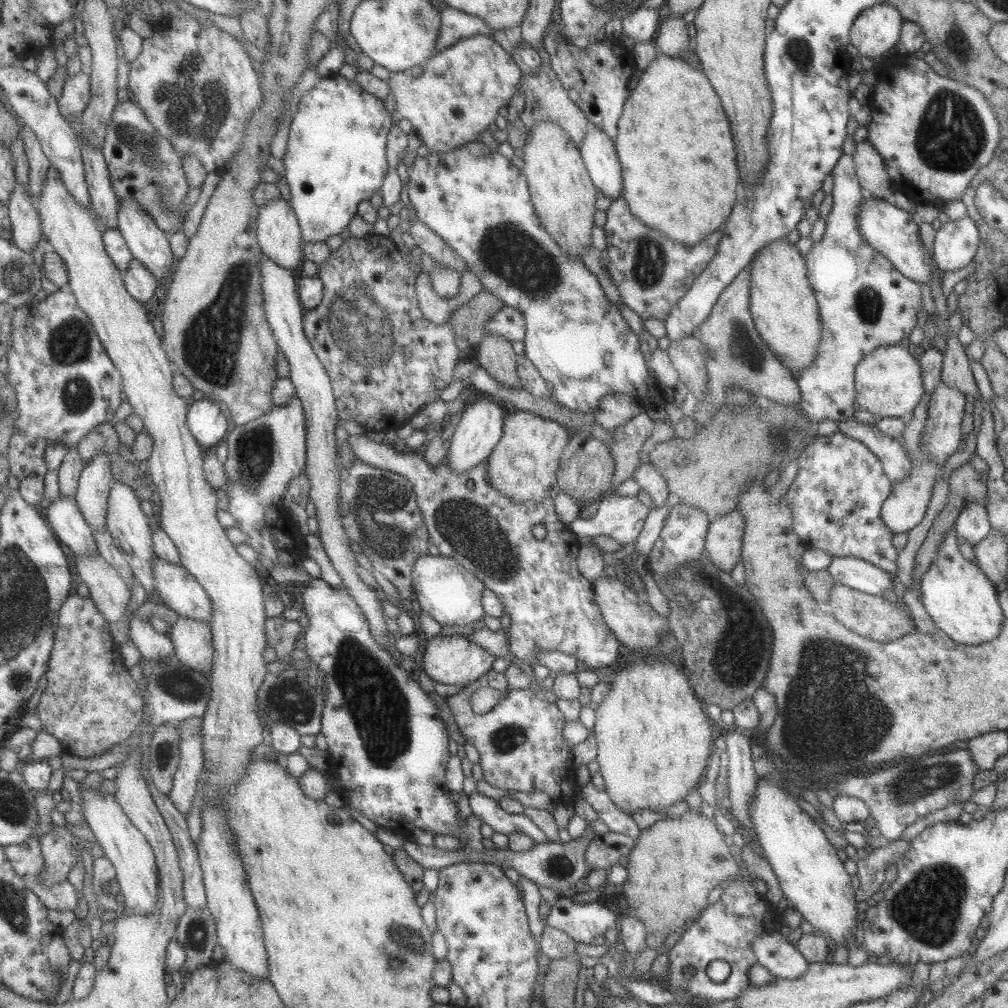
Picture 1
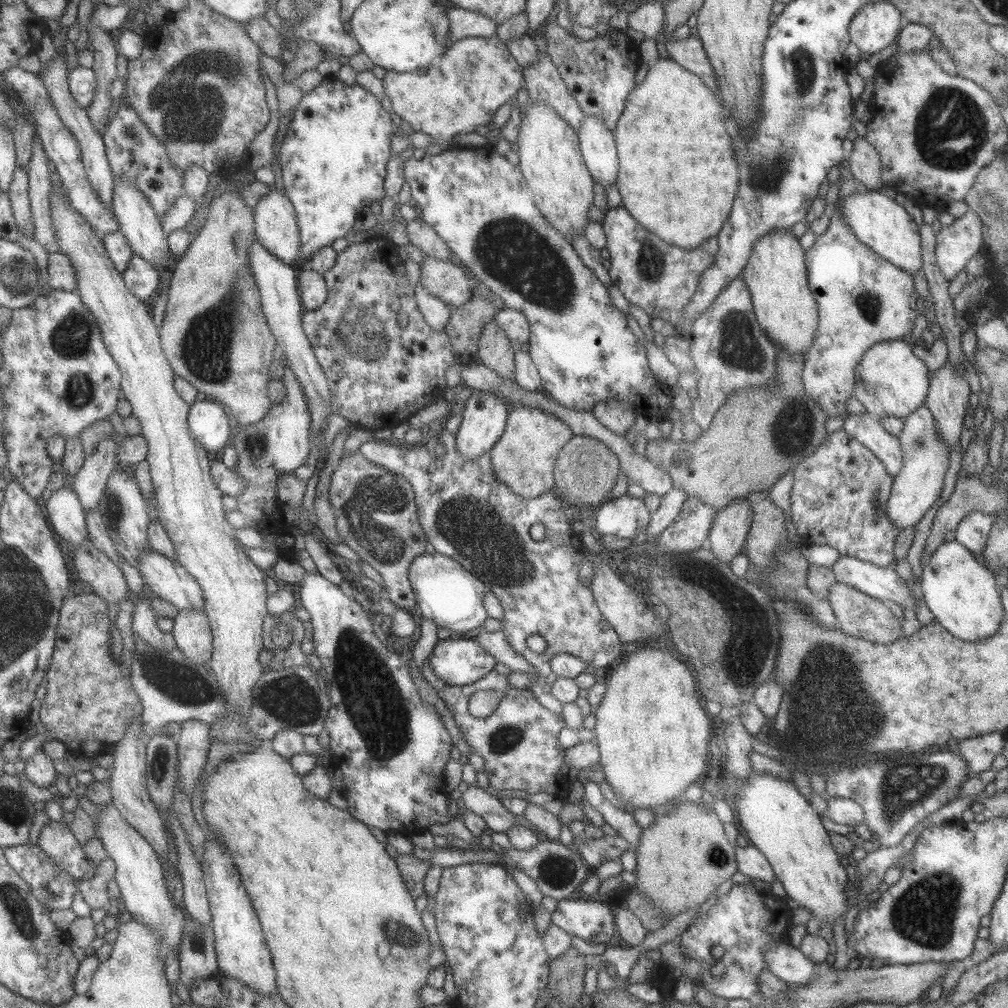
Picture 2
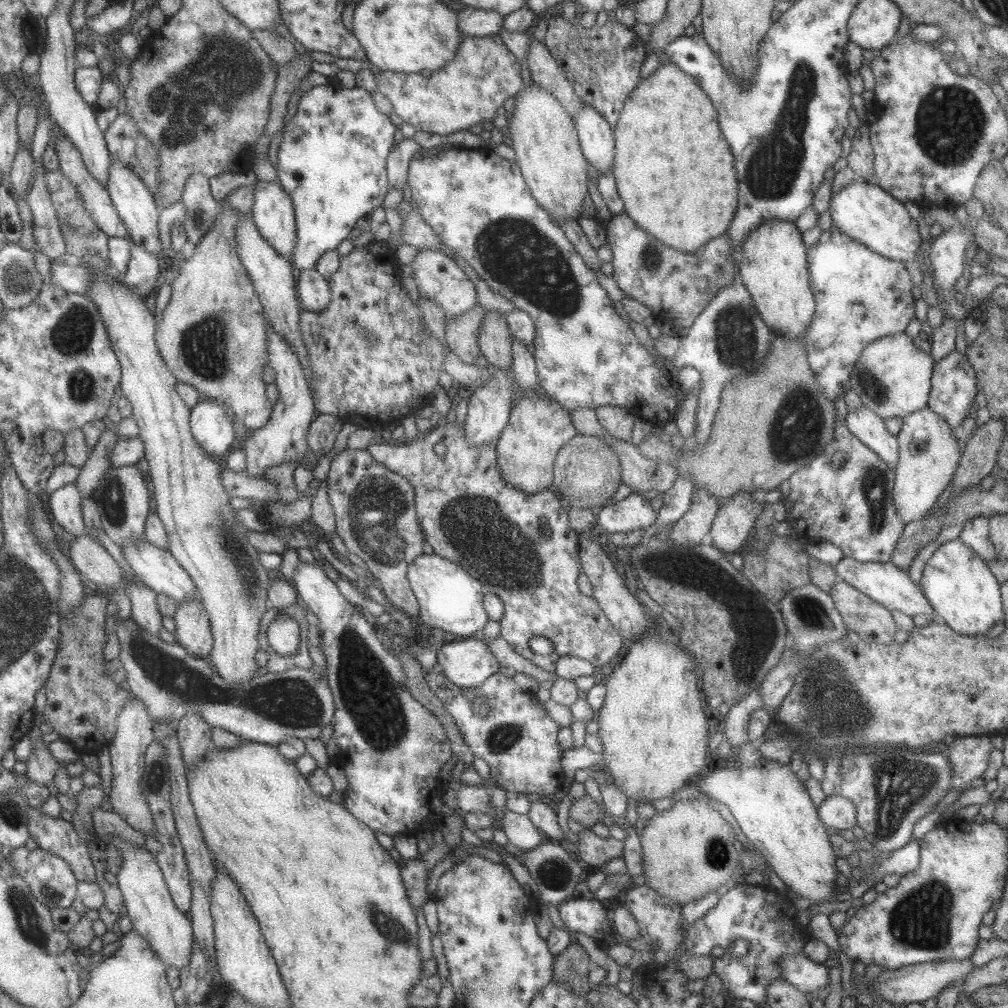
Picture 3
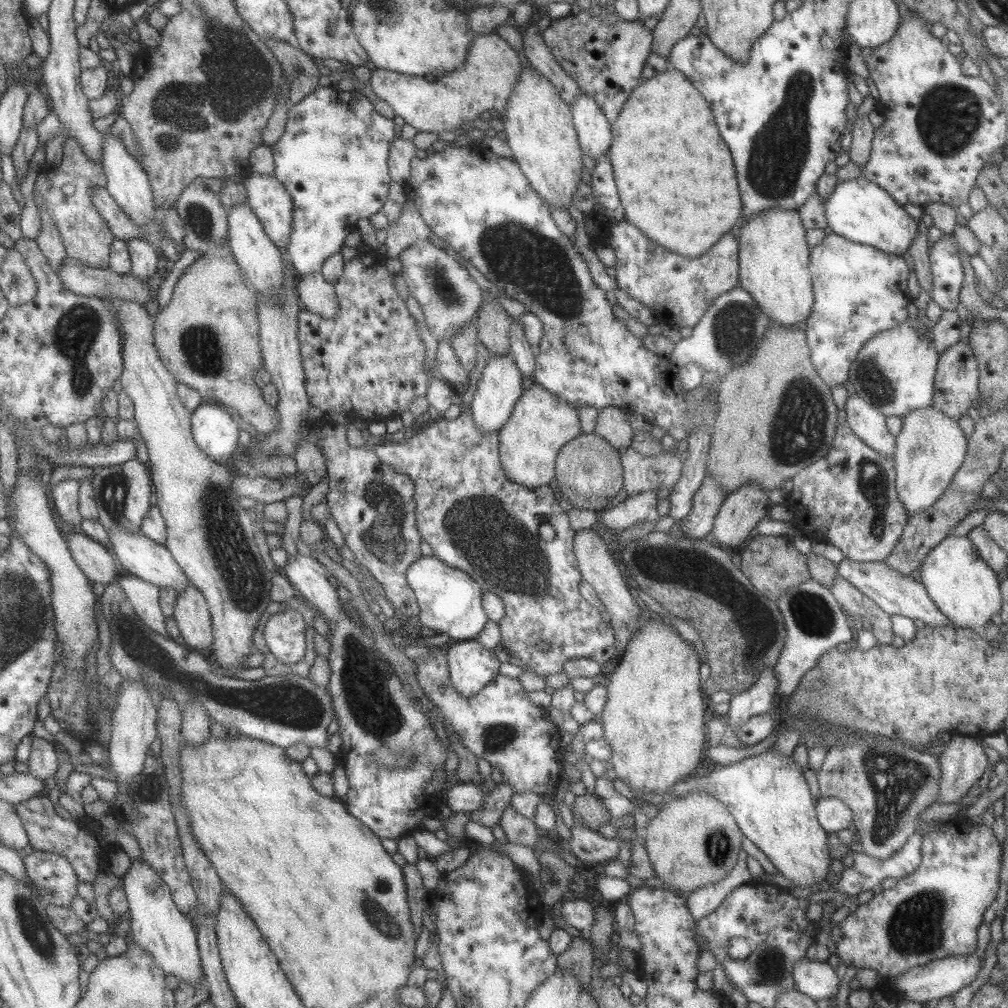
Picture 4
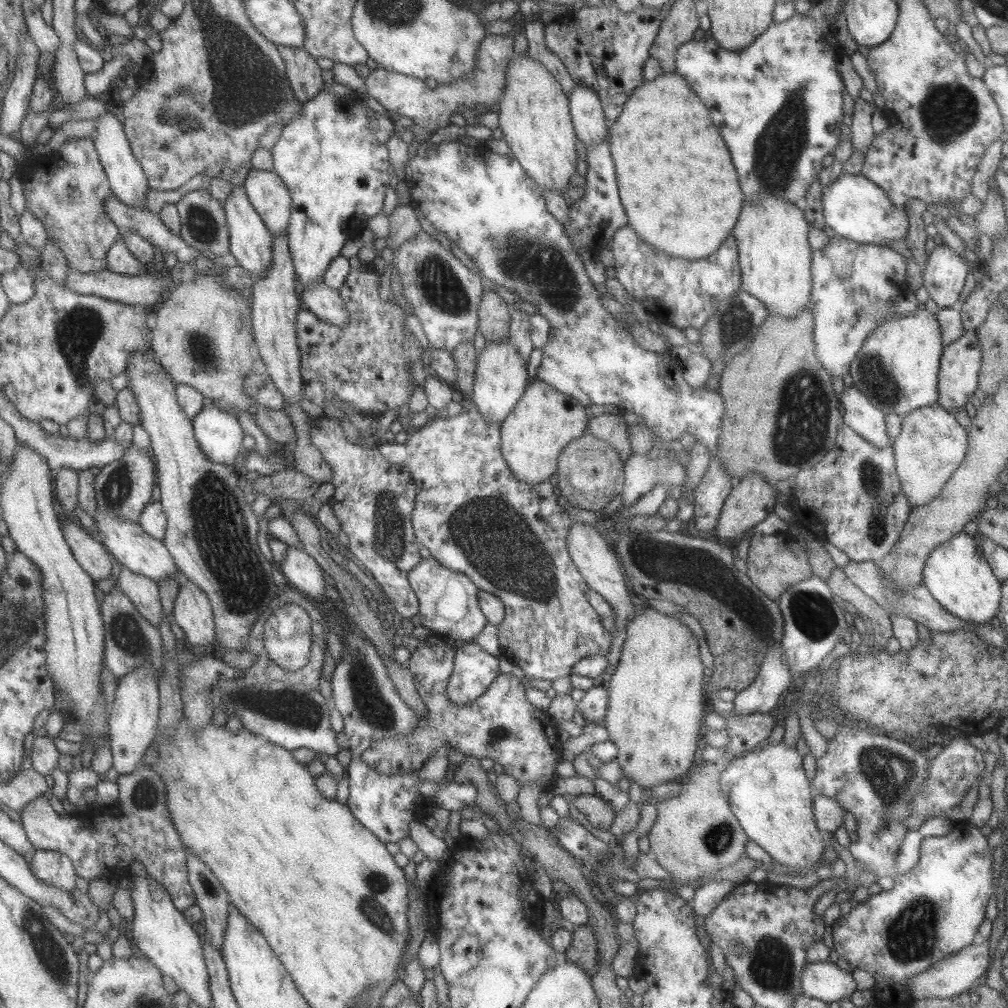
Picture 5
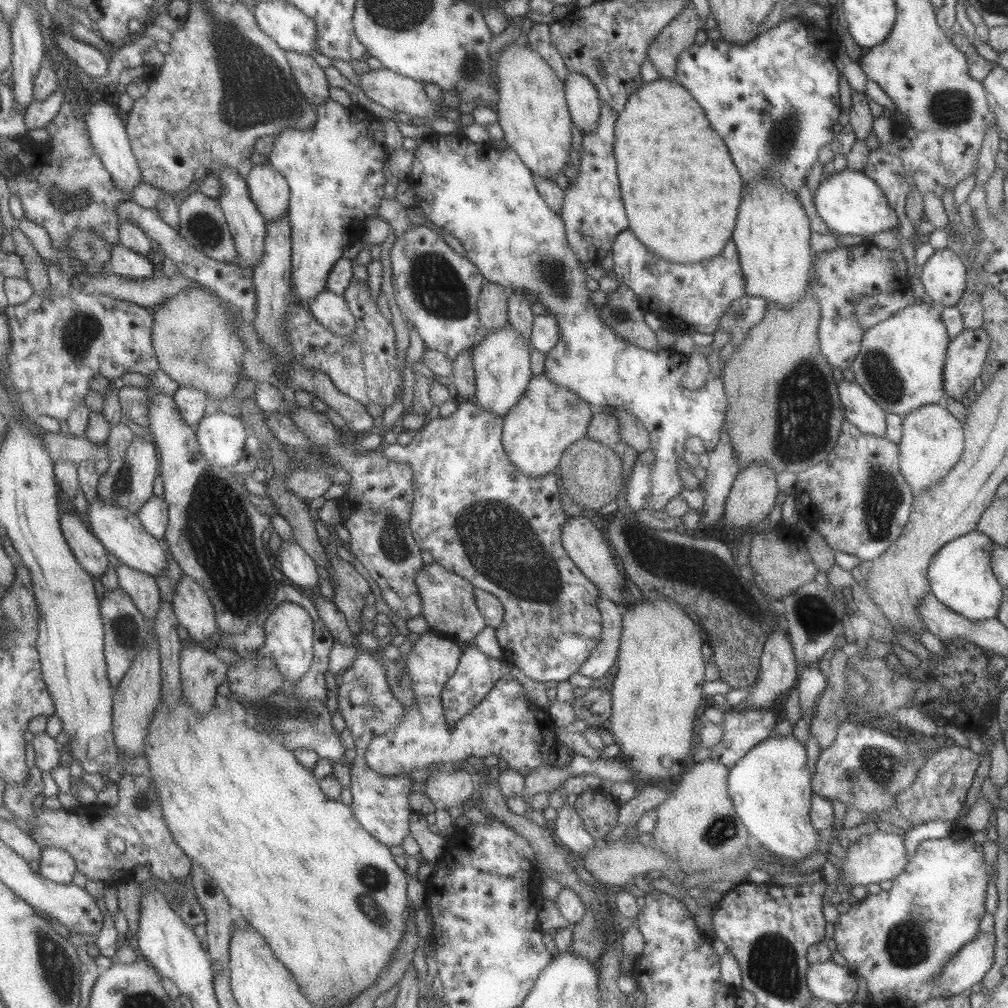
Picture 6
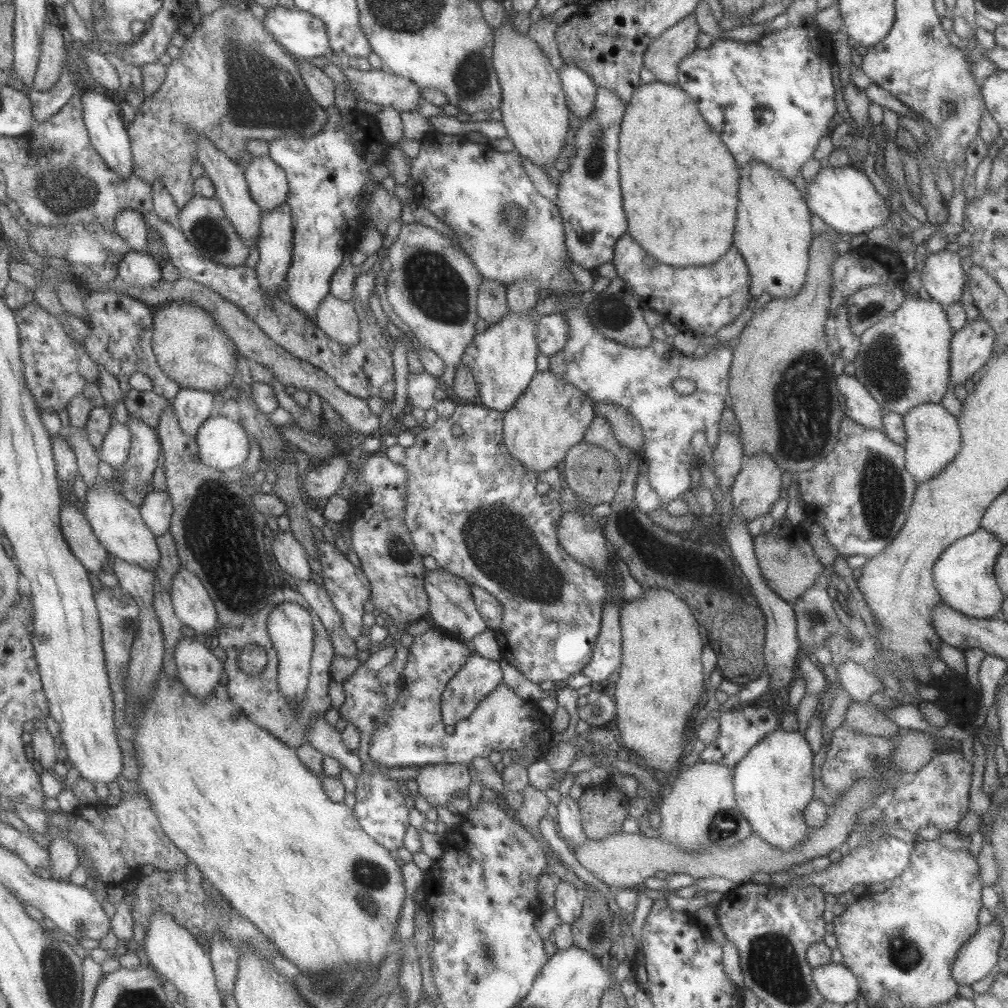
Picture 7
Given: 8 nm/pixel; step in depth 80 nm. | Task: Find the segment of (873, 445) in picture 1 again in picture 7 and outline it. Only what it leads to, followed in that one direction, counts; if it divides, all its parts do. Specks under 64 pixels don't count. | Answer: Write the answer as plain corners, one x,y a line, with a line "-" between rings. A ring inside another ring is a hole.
839,376
837,388
843,398
843,412
847,418
869,430
882,430
883,409
853,376

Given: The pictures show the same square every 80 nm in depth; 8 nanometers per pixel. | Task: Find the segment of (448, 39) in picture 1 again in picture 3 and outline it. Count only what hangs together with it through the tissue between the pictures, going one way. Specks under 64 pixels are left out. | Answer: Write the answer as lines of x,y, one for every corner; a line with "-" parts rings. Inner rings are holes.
465,7
456,12
456,25
463,37
497,35
502,28
503,16
488,10

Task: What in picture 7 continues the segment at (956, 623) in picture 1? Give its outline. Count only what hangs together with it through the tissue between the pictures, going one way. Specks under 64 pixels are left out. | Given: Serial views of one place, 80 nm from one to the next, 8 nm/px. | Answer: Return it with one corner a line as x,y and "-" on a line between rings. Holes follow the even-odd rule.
981,528
946,546
932,566
935,590
952,610
971,618
991,619
999,616
1004,594
993,574
995,557
1005,546

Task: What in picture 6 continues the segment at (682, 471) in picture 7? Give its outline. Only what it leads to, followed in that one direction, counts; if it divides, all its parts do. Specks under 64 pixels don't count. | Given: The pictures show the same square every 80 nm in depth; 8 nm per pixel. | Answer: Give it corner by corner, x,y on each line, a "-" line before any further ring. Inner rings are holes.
433,132
420,140
413,151
413,164
405,182
413,189
414,208
417,212
428,224
441,227
443,232
451,234
461,243
466,252
464,257
476,266
485,282
524,292
532,302
543,304
544,314
550,314
555,320
559,338
557,344
544,354
545,368
542,374
549,378
551,383
575,393
587,405
621,407
643,423
650,434
647,458
650,459
652,468
650,496
642,508
662,510
665,503
677,496
683,488
677,470
683,465
685,440
697,436
708,452
717,446
720,439
727,407
727,397
720,376
727,351
723,351
721,355
719,377
714,377
709,370
705,383
700,388
681,388
679,378
687,372
687,355
675,351
671,346
657,346
651,351
645,351
615,336
607,323
599,320
599,315
596,315
597,306
592,303
590,291
585,285
586,275
581,269
581,262
565,240
562,218
543,202
537,192
534,175
527,170
514,150
507,147
498,151
492,145
467,142
459,132
447,135

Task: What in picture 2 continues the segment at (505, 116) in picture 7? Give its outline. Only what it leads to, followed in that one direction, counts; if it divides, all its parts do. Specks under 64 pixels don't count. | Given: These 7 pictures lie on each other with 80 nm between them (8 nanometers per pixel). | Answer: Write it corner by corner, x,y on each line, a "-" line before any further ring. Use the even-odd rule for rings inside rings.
530,102
521,114
517,136
518,167
524,176
528,189
532,192
532,201
543,215
547,224
570,243
576,234
582,234
587,224
589,206
593,202
593,179
584,165
579,145
578,135
555,114
555,111
544,102

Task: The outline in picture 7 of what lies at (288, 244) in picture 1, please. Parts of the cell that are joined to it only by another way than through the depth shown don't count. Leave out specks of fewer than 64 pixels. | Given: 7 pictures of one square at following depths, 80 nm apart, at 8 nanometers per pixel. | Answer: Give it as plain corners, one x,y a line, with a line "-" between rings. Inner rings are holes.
268,155
252,157
244,168
244,177
250,197
262,212
273,210
286,202
288,182
284,170

